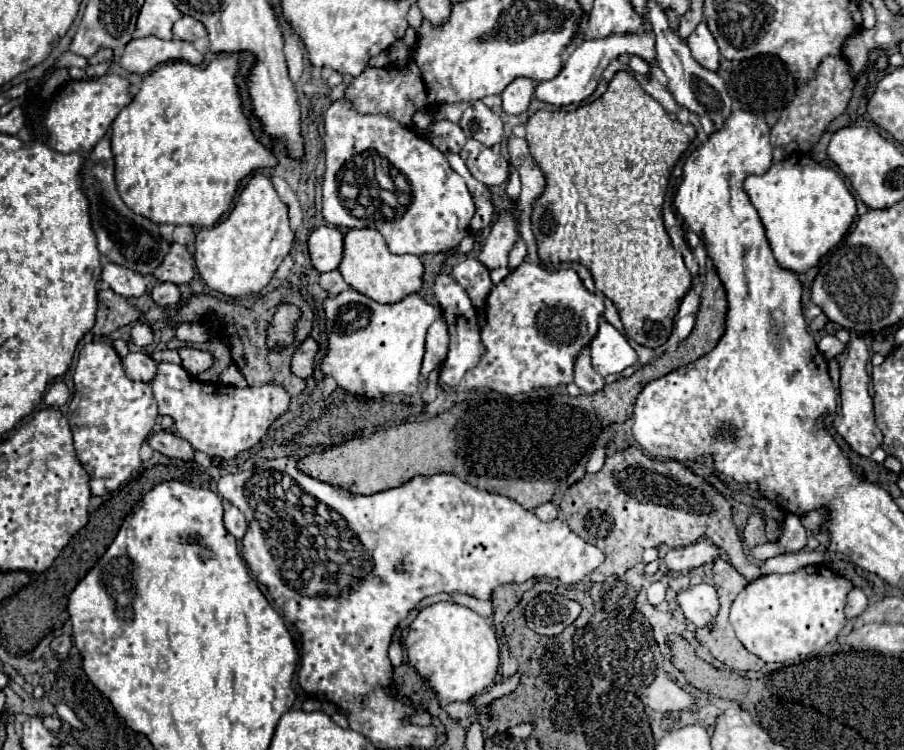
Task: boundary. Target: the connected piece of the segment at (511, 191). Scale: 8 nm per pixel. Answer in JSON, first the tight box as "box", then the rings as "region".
{"box":[506,164,520,206],"region":[[[510,164],[510,178],[508,178],[506,194],[508,194],[508,200],[510,200],[512,206],[514,206],[514,202],[516,202],[518,196],[520,196],[520,176],[518,176],[518,170],[516,170],[512,164]]]}

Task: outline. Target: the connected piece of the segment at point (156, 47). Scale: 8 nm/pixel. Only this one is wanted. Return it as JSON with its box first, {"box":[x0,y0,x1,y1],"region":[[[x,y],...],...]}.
{"box":[120,36,204,74],"region":[[[146,36],[140,40],[130,40],[120,56],[120,66],[132,74],[148,74],[154,66],[168,60],[184,60],[190,64],[202,64],[204,54],[198,52],[190,42],[184,40],[160,40],[156,36]]]}

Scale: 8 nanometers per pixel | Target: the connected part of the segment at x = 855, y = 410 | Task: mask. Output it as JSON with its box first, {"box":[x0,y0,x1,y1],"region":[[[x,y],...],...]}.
{"box":[836,338,882,456],"region":[[[852,338],[846,350],[846,358],[842,360],[840,372],[840,412],[836,414],[836,430],[838,434],[856,450],[860,456],[870,456],[882,444],[882,432],[874,424],[872,396],[870,396],[870,376],[866,372],[866,364],[870,360],[870,350],[864,340]]]}

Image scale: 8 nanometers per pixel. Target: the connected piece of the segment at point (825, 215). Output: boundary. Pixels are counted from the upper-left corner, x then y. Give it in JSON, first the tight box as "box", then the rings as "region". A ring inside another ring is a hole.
{"box":[744,152,856,274],"region":[[[804,152],[774,162],[762,176],[748,176],[744,180],[744,192],[760,214],[778,266],[796,274],[814,268],[844,238],[856,216],[856,202],[836,170],[816,164]]]}

